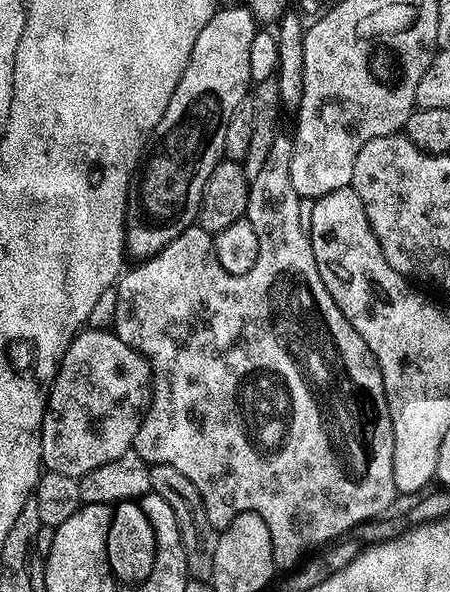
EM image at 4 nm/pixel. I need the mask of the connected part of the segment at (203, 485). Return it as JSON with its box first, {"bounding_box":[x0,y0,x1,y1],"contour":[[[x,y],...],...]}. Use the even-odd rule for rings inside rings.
{"bounding_box":[113,132,397,572],"contour":[[[283,132],[276,133],[273,140],[273,148],[269,148],[269,156],[265,156],[265,165],[261,172],[250,179],[249,200],[247,201],[247,214],[253,224],[253,232],[259,237],[259,251],[257,252],[257,264],[249,268],[244,274],[225,274],[214,272],[213,258],[210,253],[199,254],[195,247],[194,233],[188,232],[177,236],[165,248],[161,248],[156,254],[144,258],[135,267],[128,269],[120,277],[113,290],[115,299],[115,321],[113,333],[129,348],[133,348],[138,354],[143,355],[151,365],[151,400],[144,413],[143,422],[137,428],[135,445],[133,449],[141,460],[145,460],[151,466],[157,464],[169,464],[169,468],[177,468],[177,472],[183,473],[191,481],[193,488],[201,492],[201,500],[205,504],[205,512],[215,529],[222,532],[238,514],[253,512],[265,520],[265,528],[269,528],[269,536],[273,544],[273,560],[276,571],[290,572],[296,569],[299,557],[310,546],[319,546],[322,542],[331,542],[342,534],[350,532],[354,526],[375,518],[392,509],[397,495],[395,481],[393,480],[393,424],[387,407],[385,396],[385,384],[379,371],[379,361],[369,352],[369,344],[357,336],[353,324],[345,320],[341,308],[329,296],[321,276],[317,272],[317,260],[313,256],[313,248],[308,231],[301,228],[301,199],[297,188],[293,188],[291,179],[291,165],[293,164],[293,148],[295,147],[292,135]],[[283,334],[335,334],[335,398],[327,398],[327,370],[323,370],[323,358],[315,354],[319,346],[311,346],[311,354],[307,354],[307,342],[283,342]]]}

